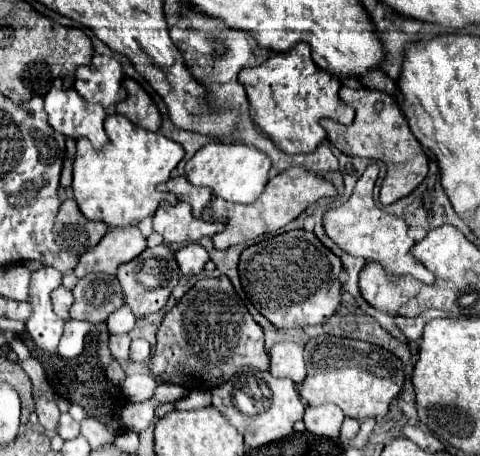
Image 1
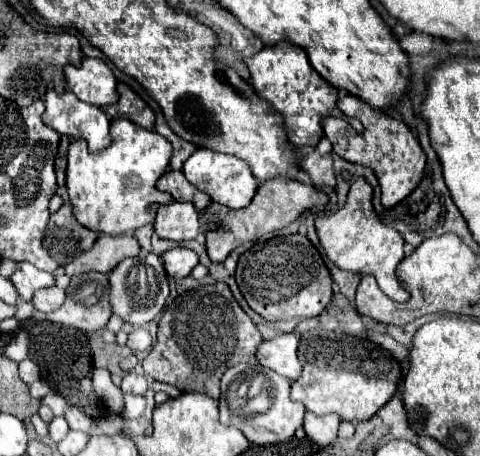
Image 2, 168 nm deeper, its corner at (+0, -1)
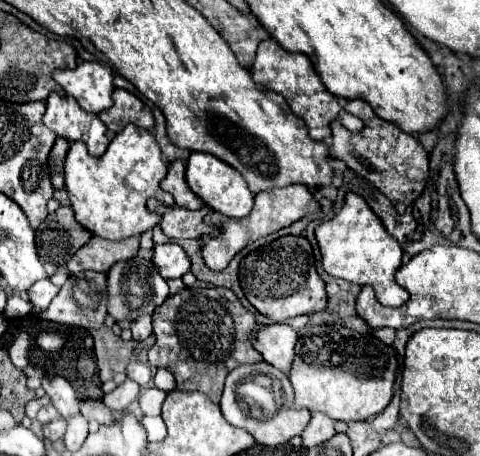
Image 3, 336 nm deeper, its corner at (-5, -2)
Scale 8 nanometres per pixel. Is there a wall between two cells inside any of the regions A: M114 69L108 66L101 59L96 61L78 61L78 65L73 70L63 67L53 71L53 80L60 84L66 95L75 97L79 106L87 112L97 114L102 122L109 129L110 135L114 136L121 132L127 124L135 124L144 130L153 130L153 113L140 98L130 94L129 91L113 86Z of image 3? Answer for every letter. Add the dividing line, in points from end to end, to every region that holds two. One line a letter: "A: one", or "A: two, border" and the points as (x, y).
A: two, border (116, 89), (112, 93), (112, 104), (97, 114)

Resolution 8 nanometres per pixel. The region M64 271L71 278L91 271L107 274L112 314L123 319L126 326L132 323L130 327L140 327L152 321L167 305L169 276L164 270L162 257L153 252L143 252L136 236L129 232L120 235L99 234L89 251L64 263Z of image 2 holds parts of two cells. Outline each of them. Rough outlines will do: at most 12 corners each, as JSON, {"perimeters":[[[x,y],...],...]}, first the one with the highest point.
{"perimeters":[[[132,233],[99,234],[89,251],[64,263],[72,278],[108,275],[141,252]],[[142,251],[108,274],[112,314],[126,326],[167,305],[159,254]]]}

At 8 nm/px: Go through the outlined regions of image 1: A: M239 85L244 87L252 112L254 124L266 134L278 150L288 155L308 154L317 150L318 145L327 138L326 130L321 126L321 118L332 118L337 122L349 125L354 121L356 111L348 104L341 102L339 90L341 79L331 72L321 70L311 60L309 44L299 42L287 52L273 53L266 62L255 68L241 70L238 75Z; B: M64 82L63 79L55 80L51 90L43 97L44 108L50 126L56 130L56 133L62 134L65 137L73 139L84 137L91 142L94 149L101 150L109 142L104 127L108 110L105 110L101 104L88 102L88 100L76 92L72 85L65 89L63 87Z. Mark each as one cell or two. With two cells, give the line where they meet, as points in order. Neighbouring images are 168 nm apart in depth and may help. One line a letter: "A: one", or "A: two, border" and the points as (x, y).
A: one
B: one

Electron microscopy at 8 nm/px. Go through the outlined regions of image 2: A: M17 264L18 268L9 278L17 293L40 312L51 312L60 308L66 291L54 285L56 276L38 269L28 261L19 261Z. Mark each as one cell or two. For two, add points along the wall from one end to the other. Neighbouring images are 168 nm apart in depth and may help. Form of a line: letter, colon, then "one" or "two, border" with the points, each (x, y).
A: two, border (53, 285), (38, 289), (32, 295), (31, 301)

